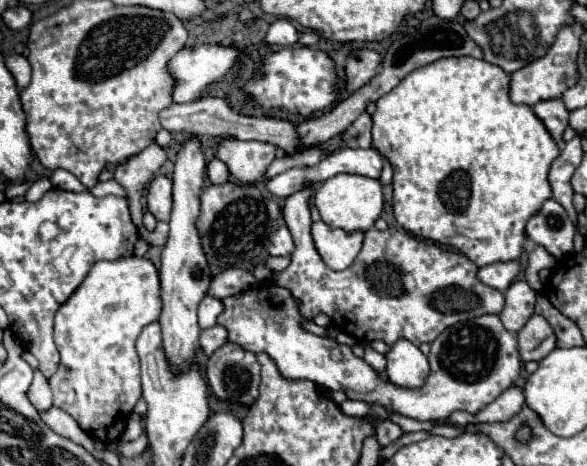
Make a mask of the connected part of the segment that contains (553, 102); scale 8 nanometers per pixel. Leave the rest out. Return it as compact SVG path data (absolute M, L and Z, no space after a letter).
M550 99L550 101L540 101L534 105L536 117L544 123L548 133L556 143L562 141L562 133L568 127L568 109L560 99Z

